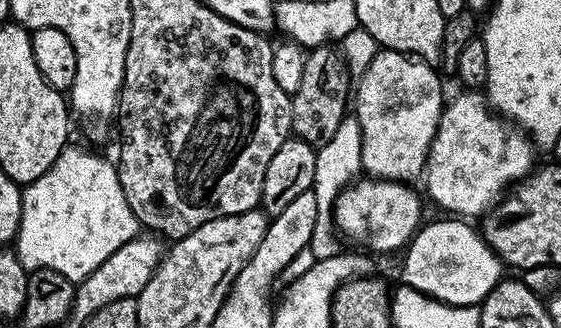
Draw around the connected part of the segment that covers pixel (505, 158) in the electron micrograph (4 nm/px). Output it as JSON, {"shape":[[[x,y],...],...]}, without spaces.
{"shape":[[[463,92],[443,107],[443,115],[437,124],[433,144],[427,153],[427,194],[451,216],[462,216],[467,220],[486,215],[487,211],[510,191],[515,183],[531,173],[536,165],[536,147],[518,126],[495,113],[487,104],[486,97],[479,92]]]}

